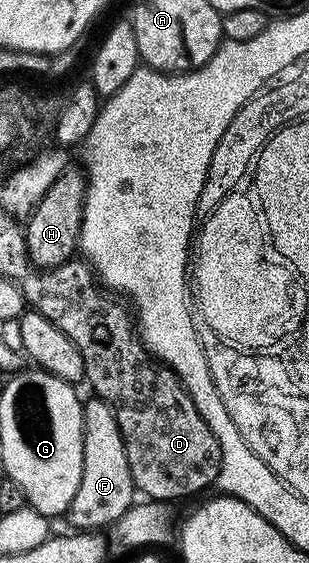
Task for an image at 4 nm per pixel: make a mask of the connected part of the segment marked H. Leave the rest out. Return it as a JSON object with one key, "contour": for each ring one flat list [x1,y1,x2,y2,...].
{"contour":[[75,169,60,172,55,182,47,188,39,204,31,210,25,221,27,258,36,270,56,269,76,256,79,248,79,232,83,226,83,198,87,181,82,172]]}

